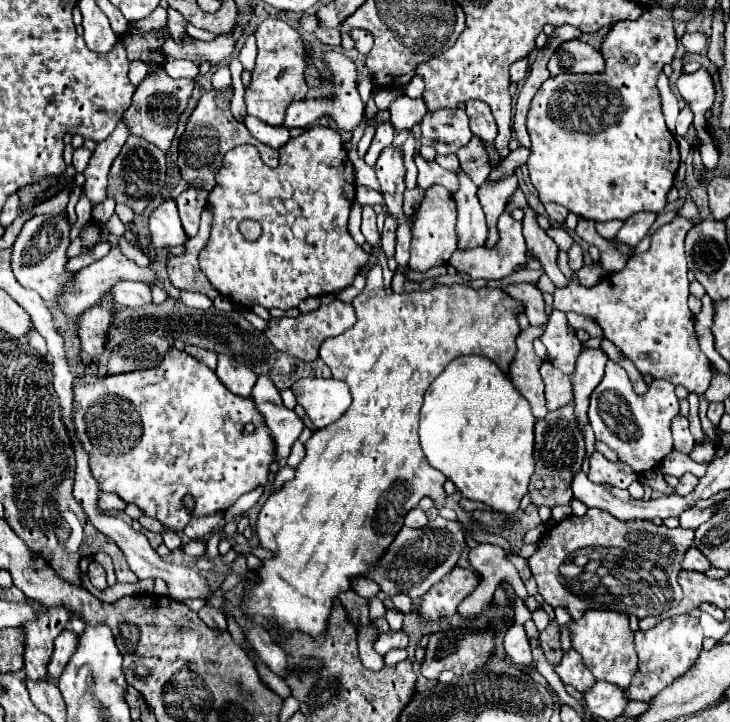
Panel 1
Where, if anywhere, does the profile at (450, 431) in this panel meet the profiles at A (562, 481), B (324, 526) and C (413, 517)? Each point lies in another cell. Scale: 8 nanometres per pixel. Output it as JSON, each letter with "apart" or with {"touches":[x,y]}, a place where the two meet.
{"A":{"touches":[533,456]},"B":{"touches":[423,401]},"C":"apart"}

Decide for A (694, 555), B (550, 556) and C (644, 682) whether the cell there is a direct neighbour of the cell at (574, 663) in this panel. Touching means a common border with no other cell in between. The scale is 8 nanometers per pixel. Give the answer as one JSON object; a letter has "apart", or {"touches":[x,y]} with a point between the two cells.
{"A":"apart","B":"apart","C":"apart"}

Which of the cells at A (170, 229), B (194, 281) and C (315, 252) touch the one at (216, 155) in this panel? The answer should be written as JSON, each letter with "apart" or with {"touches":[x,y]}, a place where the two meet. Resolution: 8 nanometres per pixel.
{"A":{"touches":[180,219]},"B":{"touches":[199,224]},"C":{"touches":[229,151]}}

